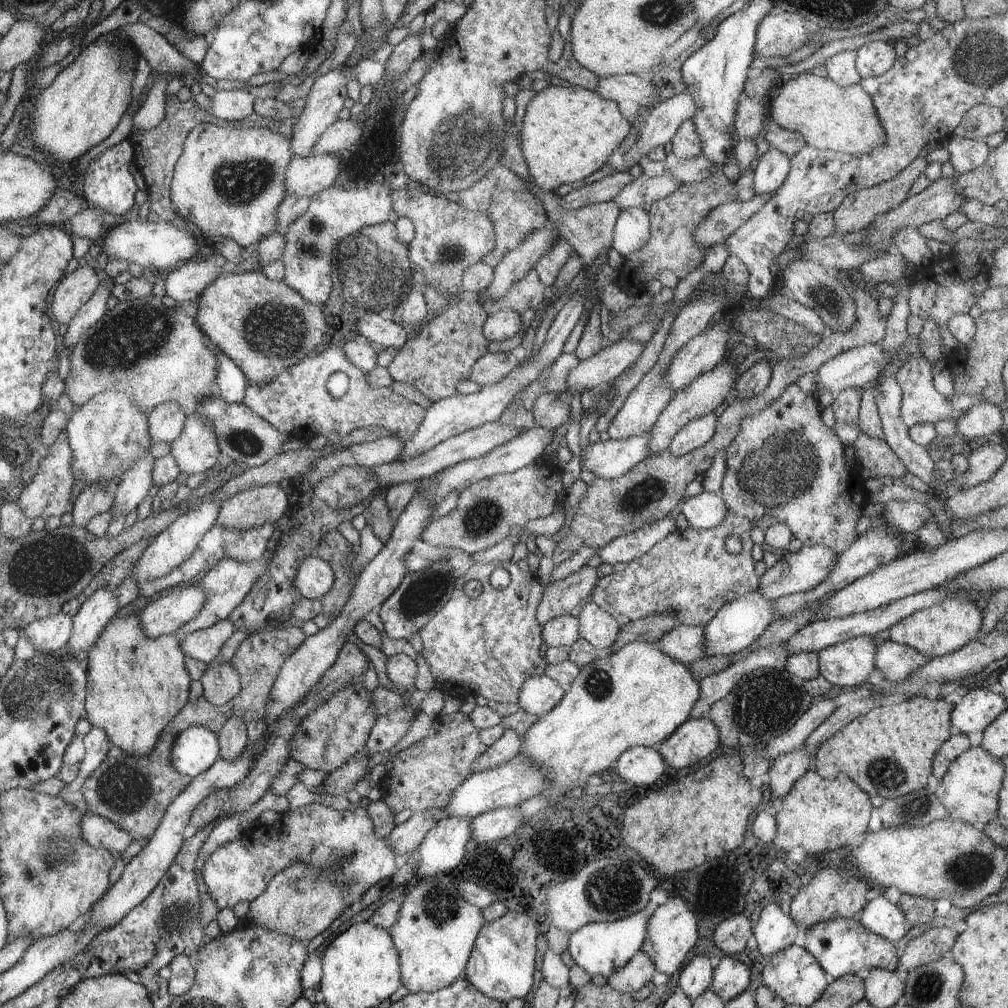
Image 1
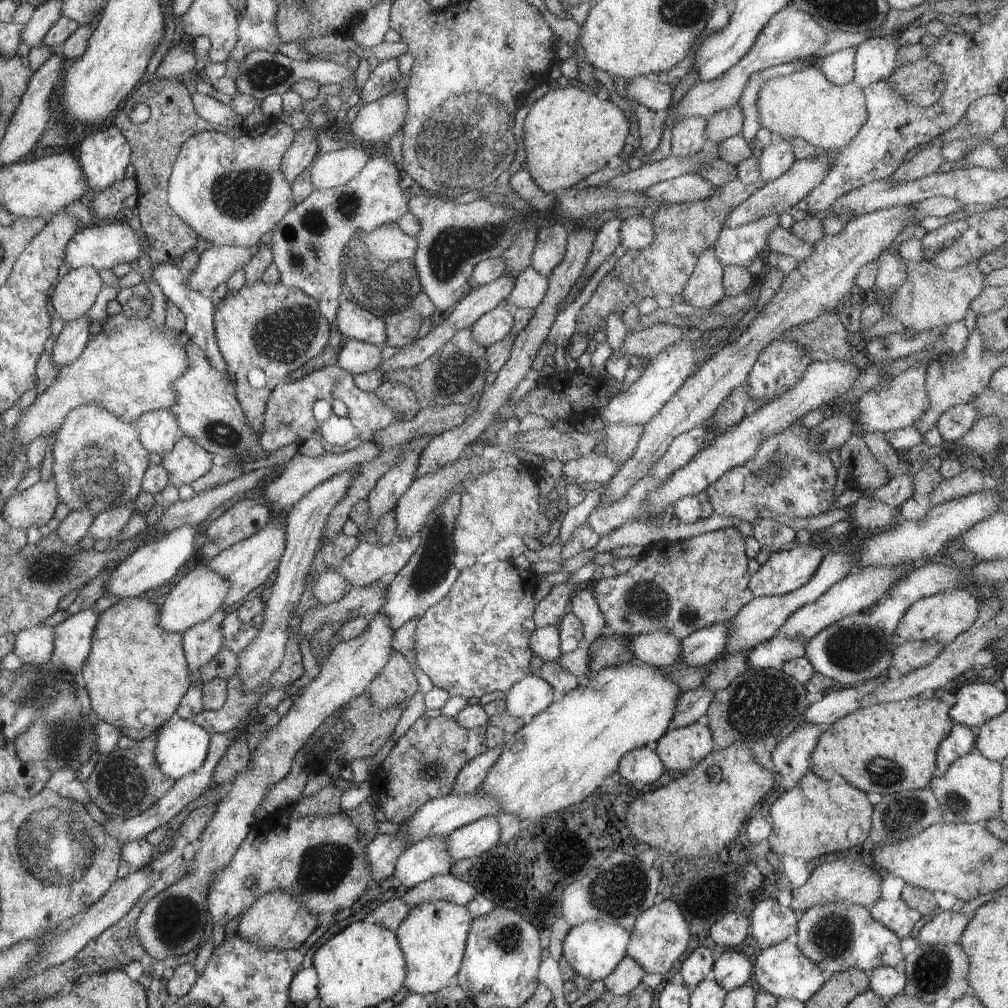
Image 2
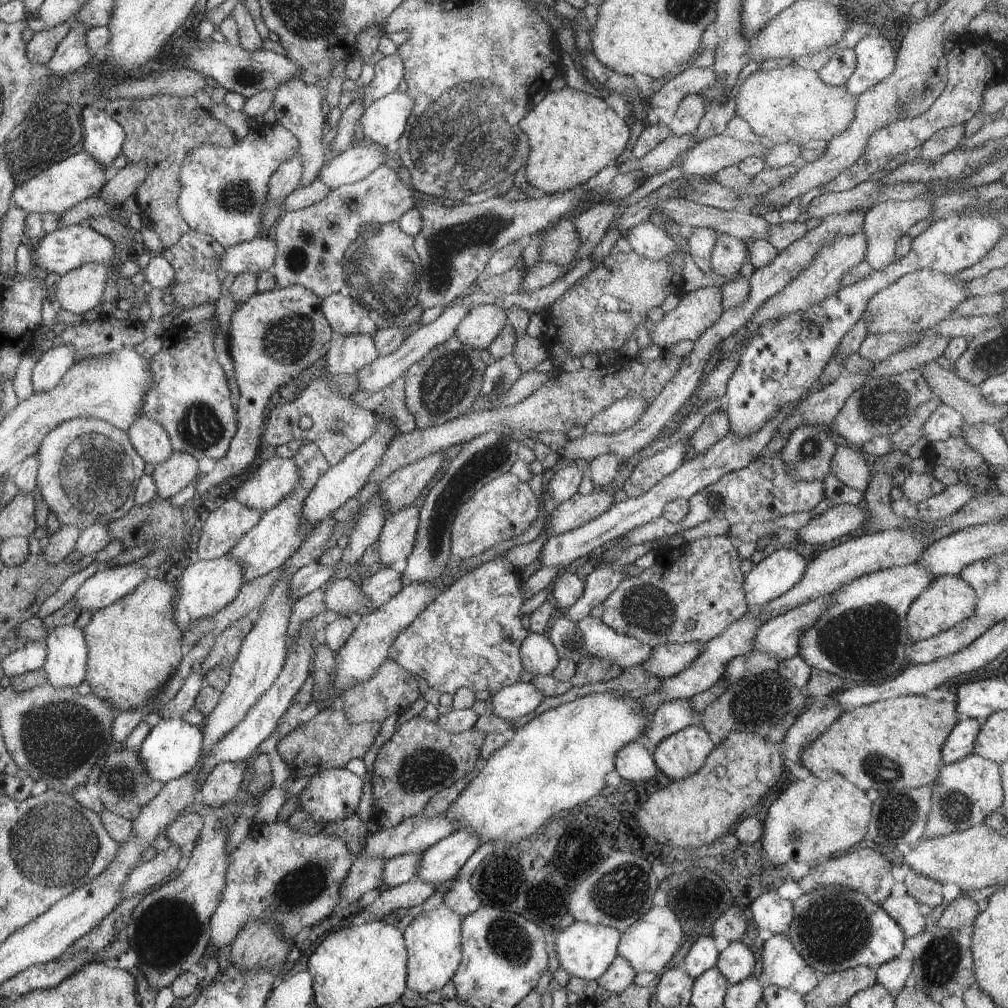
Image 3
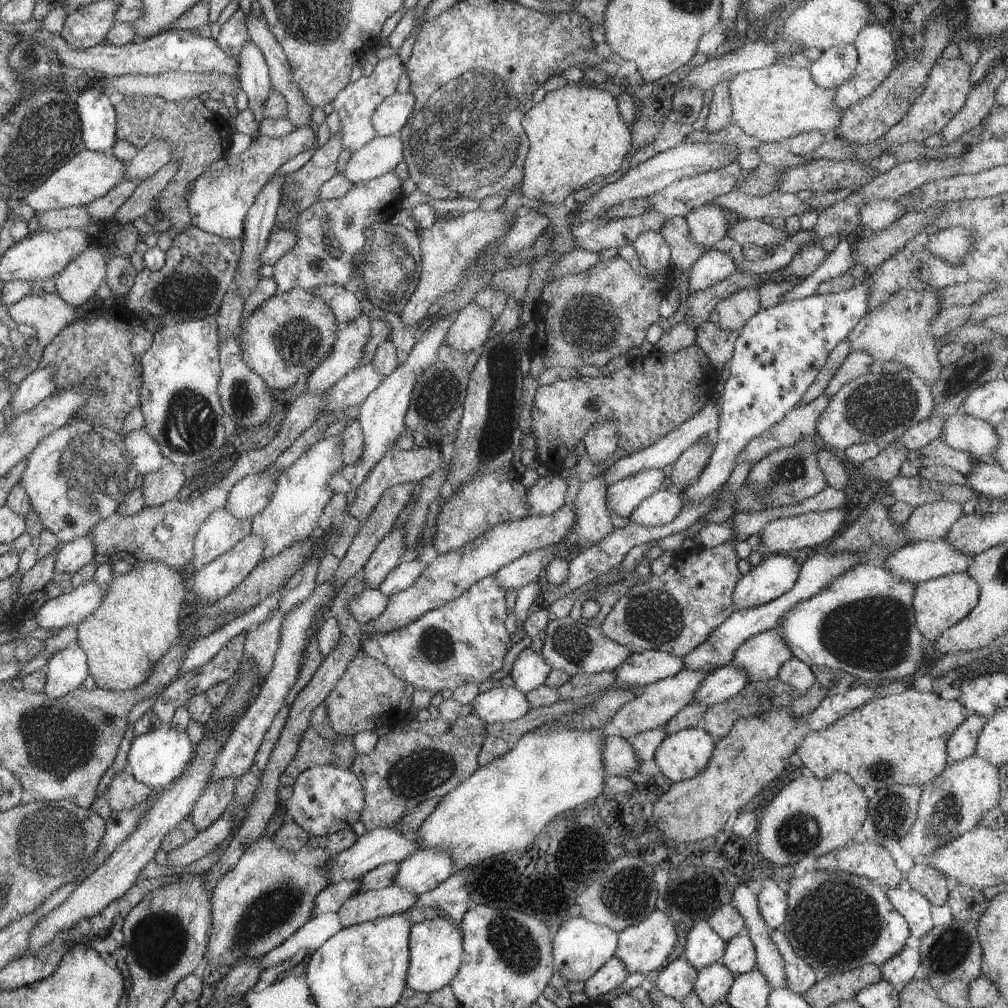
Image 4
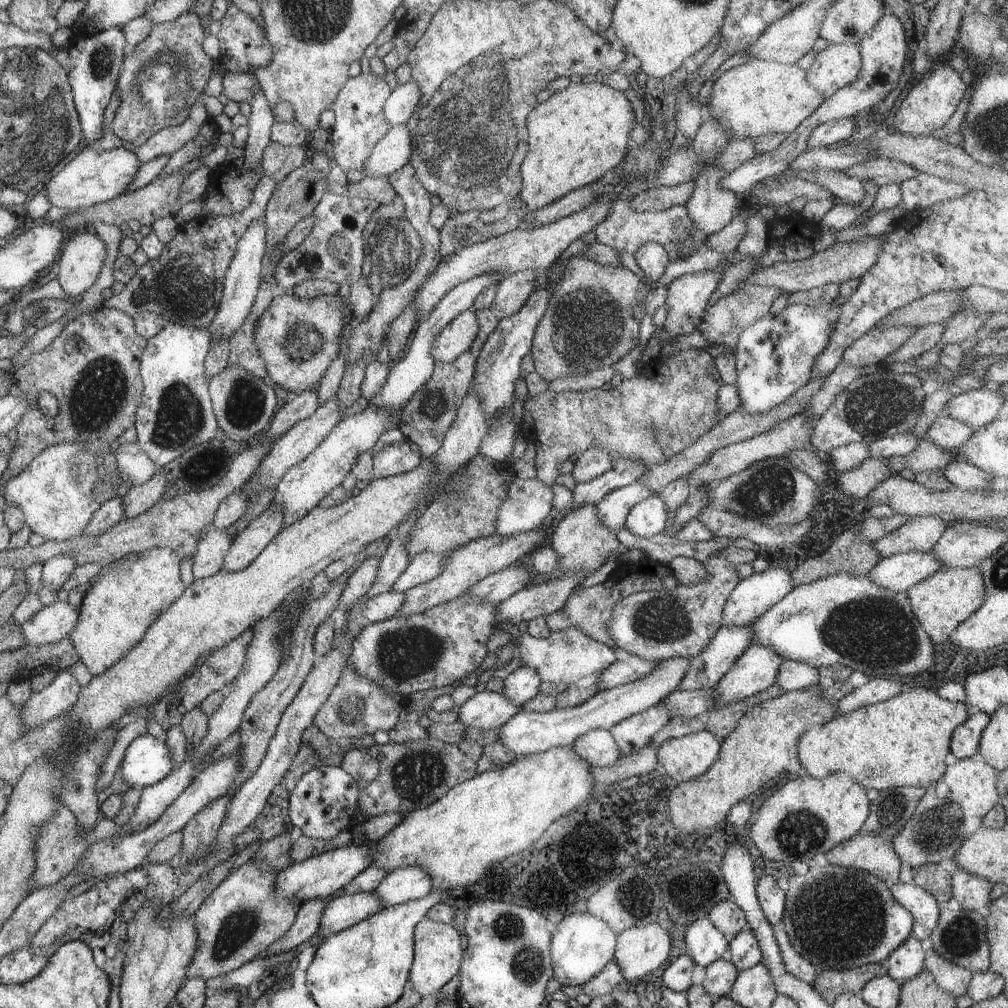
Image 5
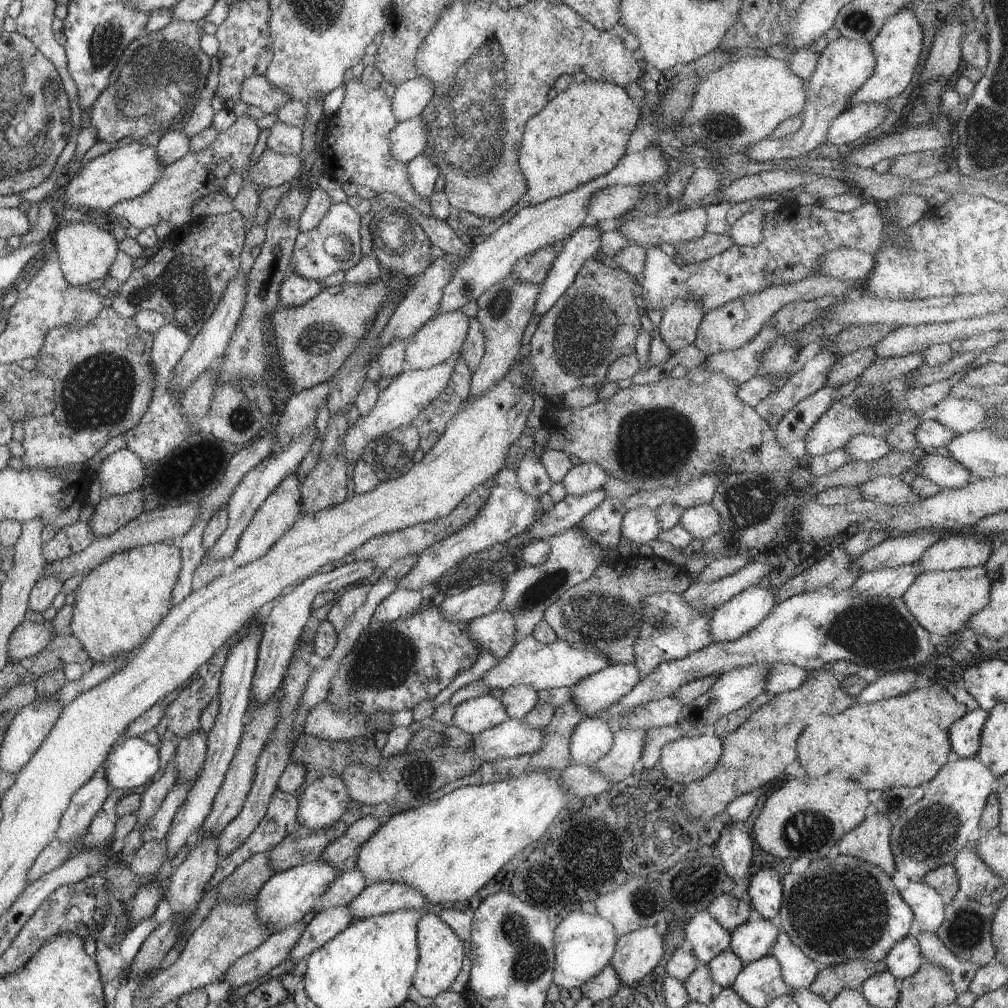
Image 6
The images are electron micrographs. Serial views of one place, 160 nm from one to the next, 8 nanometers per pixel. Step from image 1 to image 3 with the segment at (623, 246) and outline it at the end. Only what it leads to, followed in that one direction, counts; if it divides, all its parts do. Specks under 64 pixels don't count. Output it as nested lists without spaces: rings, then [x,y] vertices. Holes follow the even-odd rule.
[[[646,221],[626,232],[626,243],[637,255],[659,263],[677,248],[677,244],[662,227]]]

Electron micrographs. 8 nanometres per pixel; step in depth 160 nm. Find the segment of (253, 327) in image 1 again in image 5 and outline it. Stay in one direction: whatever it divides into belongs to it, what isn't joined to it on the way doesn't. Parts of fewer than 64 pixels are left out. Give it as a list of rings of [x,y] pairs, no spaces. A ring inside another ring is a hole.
[[[290,291],[276,296],[256,324],[254,340],[264,358],[268,378],[280,388],[300,394],[319,387],[326,371],[338,358],[346,304],[334,294],[302,299]]]

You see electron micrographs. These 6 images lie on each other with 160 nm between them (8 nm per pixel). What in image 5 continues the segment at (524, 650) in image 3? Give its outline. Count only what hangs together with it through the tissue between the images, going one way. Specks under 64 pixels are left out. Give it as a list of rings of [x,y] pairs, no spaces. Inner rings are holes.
[[[522,666],[504,680],[501,694],[512,700],[514,704],[523,707],[539,693],[541,682],[539,674],[533,668]]]

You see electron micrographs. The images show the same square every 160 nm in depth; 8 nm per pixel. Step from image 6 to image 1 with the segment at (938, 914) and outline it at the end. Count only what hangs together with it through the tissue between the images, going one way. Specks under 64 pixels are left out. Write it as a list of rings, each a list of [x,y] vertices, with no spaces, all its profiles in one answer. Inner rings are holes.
[[[883,895],[866,903],[858,915],[859,921],[872,932],[890,942],[898,942],[911,929],[904,911]]]

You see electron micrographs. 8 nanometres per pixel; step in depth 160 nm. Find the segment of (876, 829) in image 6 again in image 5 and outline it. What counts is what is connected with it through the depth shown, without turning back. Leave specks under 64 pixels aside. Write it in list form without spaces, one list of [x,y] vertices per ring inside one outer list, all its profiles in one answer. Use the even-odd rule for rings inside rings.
[[[876,831],[858,833],[826,853],[832,864],[864,871],[884,880],[889,886],[900,882],[900,857],[892,840]]]

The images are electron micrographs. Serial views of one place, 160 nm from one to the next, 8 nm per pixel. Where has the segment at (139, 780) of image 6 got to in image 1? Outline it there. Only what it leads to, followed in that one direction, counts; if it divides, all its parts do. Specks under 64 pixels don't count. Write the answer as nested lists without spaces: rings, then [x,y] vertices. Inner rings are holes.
[[[194,725],[174,739],[169,759],[180,774],[194,778],[217,762],[220,750],[217,733],[205,725]]]

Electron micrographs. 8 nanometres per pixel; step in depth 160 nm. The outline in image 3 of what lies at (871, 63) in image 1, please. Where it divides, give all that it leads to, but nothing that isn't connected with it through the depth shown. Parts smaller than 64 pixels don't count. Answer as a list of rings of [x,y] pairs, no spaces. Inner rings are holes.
[[[876,31],[861,38],[853,49],[857,58],[856,68],[852,76],[846,81],[845,87],[851,95],[858,96],[874,88],[878,82],[894,72],[897,52],[892,48],[890,41]]]

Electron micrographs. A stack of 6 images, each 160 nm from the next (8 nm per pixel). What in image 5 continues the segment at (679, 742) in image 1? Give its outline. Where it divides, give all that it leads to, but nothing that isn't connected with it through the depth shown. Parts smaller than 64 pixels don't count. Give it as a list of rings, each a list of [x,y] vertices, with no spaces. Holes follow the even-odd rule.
[[[704,730],[663,742],[657,759],[672,780],[683,783],[704,774],[717,760],[720,749],[717,737]]]

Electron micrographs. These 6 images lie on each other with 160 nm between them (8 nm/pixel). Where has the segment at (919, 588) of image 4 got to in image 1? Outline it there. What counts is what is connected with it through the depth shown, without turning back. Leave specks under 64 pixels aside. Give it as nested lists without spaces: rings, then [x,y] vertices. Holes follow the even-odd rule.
[[[954,597],[913,612],[886,630],[884,636],[898,644],[923,652],[927,658],[941,657],[967,645],[982,626],[983,612],[970,599]]]

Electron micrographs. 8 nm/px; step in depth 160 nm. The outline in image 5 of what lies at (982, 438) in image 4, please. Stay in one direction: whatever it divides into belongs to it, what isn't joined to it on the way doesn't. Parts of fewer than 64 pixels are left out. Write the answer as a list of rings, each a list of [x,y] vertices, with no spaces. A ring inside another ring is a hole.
[[[941,415],[927,430],[926,438],[945,451],[957,452],[975,431],[976,428],[969,427],[964,422]]]

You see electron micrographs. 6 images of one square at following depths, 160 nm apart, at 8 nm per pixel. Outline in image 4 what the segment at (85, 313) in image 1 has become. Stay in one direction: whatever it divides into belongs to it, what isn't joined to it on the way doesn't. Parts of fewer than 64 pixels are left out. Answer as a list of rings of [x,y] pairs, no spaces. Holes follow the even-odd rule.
[[[49,367],[38,368],[20,382],[9,402],[14,416],[32,410],[39,402],[56,392],[53,376]]]

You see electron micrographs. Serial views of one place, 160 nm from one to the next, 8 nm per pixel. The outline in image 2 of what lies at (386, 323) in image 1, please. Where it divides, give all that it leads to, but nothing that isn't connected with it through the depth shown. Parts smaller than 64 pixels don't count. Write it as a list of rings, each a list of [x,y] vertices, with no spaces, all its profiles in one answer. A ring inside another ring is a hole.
[[[345,298],[337,309],[335,324],[346,338],[384,346],[388,338],[383,319],[381,315]]]

